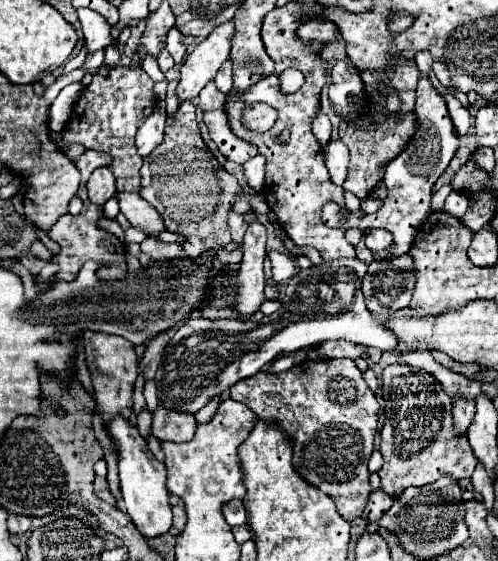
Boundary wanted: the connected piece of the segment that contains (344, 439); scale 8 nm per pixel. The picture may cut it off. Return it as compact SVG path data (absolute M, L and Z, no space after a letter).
M352 359L304 361L282 373L260 371L258 375L250 379L242 379L234 387L230 387L230 399L248 405L258 415L260 421L264 421L266 425L276 423L278 429L286 433L286 437L292 441L292 449L294 449L292 465L296 473L302 479L306 479L310 485L318 487L322 493L332 497L338 513L346 521L362 517L362 511L372 493L372 487L368 483L370 477L368 459L374 451L374 435L378 429L380 405L376 395L366 385L362 371L354 365Z

